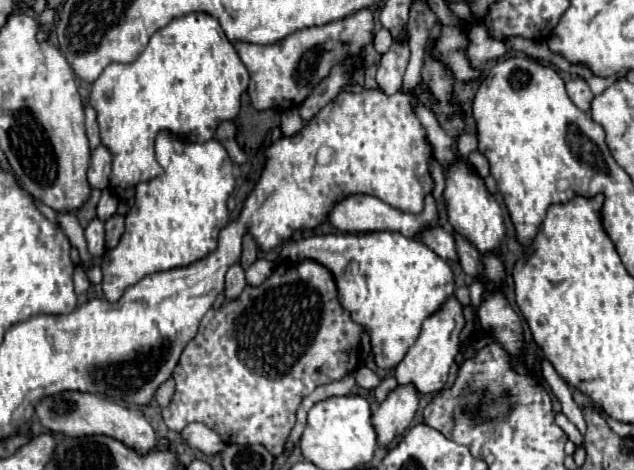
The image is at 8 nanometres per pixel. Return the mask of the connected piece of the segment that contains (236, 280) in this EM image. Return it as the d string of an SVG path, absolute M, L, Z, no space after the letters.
M236 263L236 265L230 267L228 273L226 273L226 291L224 291L226 301L234 301L234 299L238 299L238 297L242 295L244 287L246 287L244 271L242 271L242 267Z

